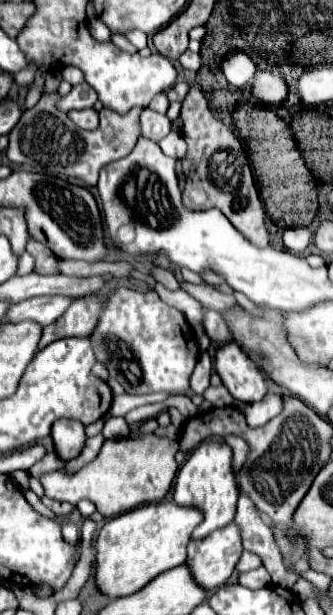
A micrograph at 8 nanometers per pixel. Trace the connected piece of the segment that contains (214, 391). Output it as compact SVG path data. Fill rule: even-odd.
M210 385L205 393L204 397L209 402L213 402L213 406L215 408L222 408L229 406L231 402L233 402L233 398L231 398L231 394L229 394L229 390L225 388L224 385L212 386Z

